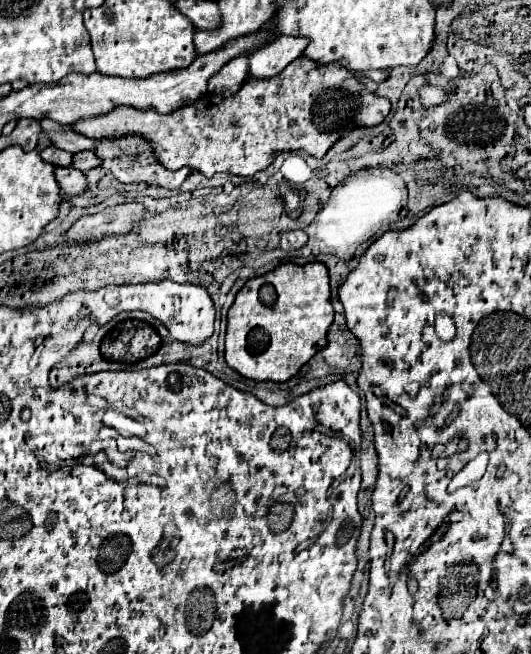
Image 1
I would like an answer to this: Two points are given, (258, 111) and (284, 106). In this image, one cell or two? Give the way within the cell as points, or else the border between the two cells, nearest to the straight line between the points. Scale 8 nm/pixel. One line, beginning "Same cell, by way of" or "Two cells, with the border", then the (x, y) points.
Same cell, by way of (271, 106)

